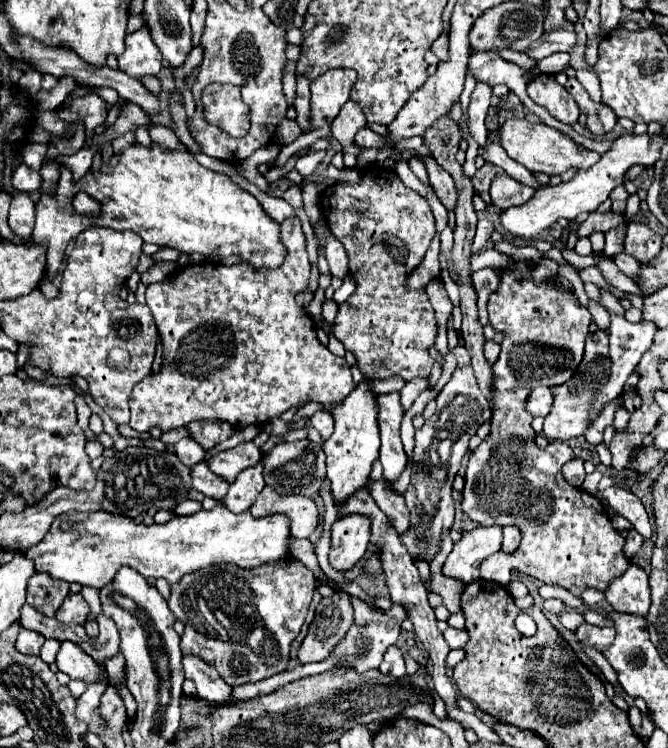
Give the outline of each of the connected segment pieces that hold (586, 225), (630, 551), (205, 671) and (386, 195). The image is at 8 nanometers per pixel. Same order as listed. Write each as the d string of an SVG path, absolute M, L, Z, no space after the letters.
M592 212L589 217L580 225L577 229L577 238L583 238L590 236L593 232L606 233L612 228L624 223L623 214L617 214L614 212L597 213Z
M634 528L628 530L628 534L626 534L626 544L624 544L624 554L626 554L628 560L632 560L632 556L638 552L638 548L642 546L642 542L644 542L644 538L642 538Z
M184 656L184 674L194 680L198 696L212 702L228 702L232 696L232 686L228 686L218 672L196 656Z
M390 168L366 170L358 182L338 182L322 194L322 210L332 234L344 244L350 260L350 276L356 280L358 290L342 304L334 320L336 338L350 350L364 376L368 378L388 378L392 374L412 380L416 376L428 376L434 364L428 348L434 344L436 320L432 304L424 290L406 290L404 282L408 274L424 260L430 240L436 232L434 216L426 198L406 188L398 174Z

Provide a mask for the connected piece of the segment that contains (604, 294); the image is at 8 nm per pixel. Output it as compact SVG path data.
M598 288L598 290L600 290L600 302L602 302L608 310L624 316L624 310L622 310L622 306L620 306L620 300L618 300L610 290L606 290L606 288Z

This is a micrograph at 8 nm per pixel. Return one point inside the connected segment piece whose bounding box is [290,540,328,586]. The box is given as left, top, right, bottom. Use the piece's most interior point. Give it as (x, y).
(302, 549)

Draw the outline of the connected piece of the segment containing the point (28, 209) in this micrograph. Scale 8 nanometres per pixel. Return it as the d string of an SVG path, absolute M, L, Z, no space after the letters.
M24 192L14 196L12 206L10 206L10 216L8 216L10 230L22 240L30 240L32 230L34 230L34 218L36 218L34 200Z

